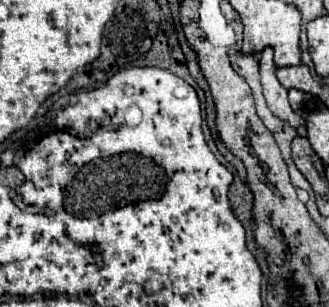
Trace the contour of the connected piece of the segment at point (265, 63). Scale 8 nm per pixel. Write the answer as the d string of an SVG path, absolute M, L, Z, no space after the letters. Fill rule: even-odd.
M265 48L259 54L259 66L261 66L261 84L263 84L263 94L267 100L269 110L277 116L283 118L283 122L287 122L291 128L299 128L301 126L301 118L291 110L289 102L287 102L287 90L279 84L279 80L275 78L275 64L273 64L273 50Z

